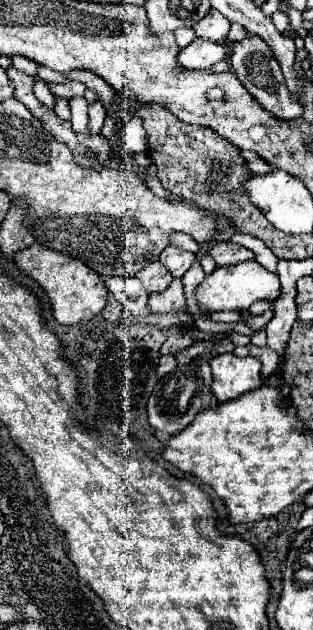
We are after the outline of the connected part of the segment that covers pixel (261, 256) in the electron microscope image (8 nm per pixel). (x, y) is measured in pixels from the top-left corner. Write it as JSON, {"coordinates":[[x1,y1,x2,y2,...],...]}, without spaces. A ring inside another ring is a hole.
{"coordinates":[[231,232,229,240,237,242,237,244,243,244,245,248,249,248,255,256,257,256,257,262,263,266,263,268,269,268,275,272,277,268,277,256,255,236,249,236,249,234,241,234,241,232]]}

